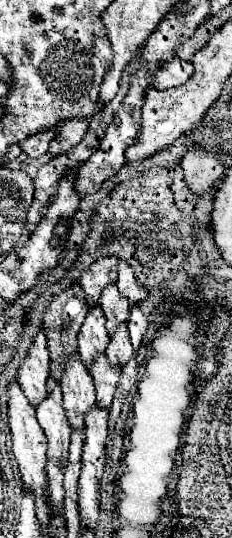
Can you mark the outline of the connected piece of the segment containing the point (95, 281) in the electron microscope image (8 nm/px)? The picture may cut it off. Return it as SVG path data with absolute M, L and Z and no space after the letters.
M99 257L97 261L91 263L89 269L83 271L81 275L81 287L85 291L87 303L99 303L101 291L107 283L113 283L117 275L117 257Z

